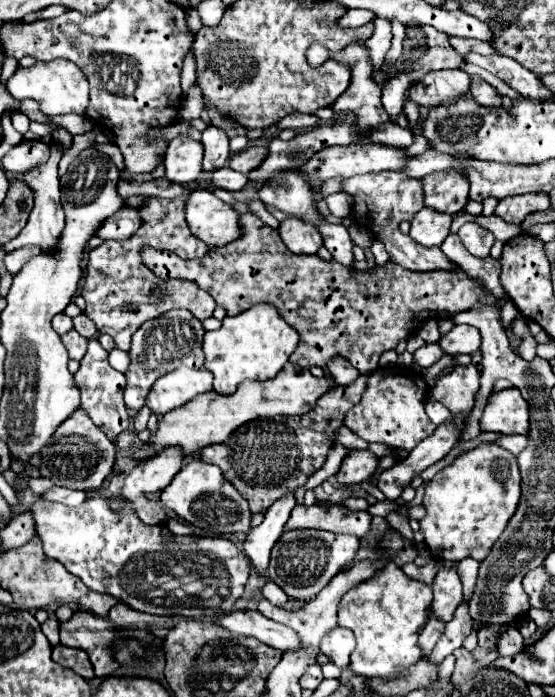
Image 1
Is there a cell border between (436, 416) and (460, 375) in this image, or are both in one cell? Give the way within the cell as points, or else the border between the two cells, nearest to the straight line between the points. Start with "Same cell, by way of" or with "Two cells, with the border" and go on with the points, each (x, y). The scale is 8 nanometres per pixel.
Two cells, with the border (429, 394), (433, 395), (433, 398), (435, 398), (435, 400), (438, 400), (447, 410), (449, 410), (449, 412), (452, 413)

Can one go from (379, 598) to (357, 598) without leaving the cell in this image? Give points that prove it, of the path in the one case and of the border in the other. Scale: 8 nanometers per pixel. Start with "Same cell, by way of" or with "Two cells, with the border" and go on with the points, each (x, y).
Same cell, by way of (368, 596)

